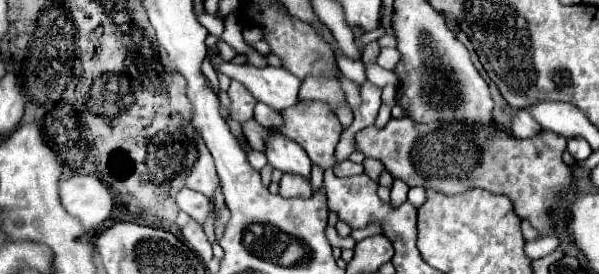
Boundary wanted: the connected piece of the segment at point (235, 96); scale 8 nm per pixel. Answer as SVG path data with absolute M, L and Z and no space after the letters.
M232 81L230 87L228 87L228 97L232 101L230 105L230 117L236 119L238 123L244 123L248 119L252 119L252 111L254 111L254 105L258 103L250 91L240 83L240 81Z

